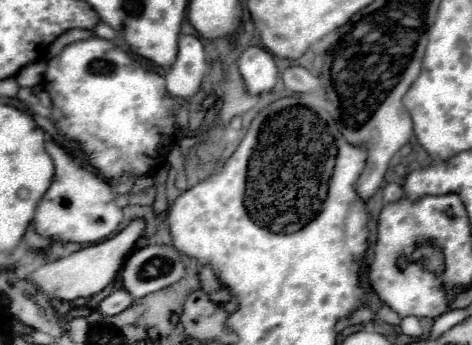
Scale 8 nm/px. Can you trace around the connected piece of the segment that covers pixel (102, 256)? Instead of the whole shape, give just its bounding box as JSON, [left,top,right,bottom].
[30,218,144,302]

